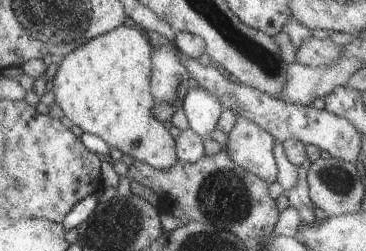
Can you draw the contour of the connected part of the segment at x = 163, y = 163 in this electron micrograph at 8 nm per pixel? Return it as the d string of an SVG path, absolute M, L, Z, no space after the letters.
M121 24L57 59L51 92L54 103L83 133L98 136L108 147L117 148L135 162L165 170L178 158L171 134L152 115L151 53L152 46L142 30Z

